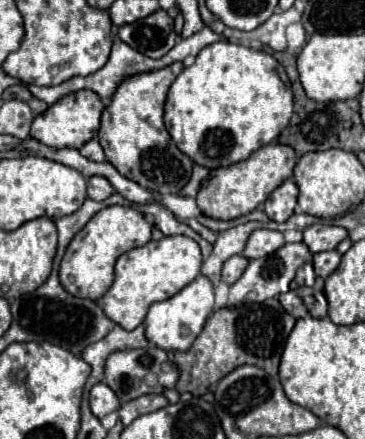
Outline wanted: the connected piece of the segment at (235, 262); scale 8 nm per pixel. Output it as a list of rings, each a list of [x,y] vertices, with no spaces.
[[[233,255],[233,257],[229,257],[229,259],[225,261],[225,265],[223,265],[223,281],[225,281],[227,285],[233,285],[233,283],[241,277],[241,273],[245,271],[247,263],[249,263],[249,259],[243,257],[243,255]]]

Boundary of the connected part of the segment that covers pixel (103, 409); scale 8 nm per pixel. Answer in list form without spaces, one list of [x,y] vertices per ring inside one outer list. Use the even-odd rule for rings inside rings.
[[[97,383],[97,385],[91,389],[89,403],[91,403],[93,415],[99,417],[99,419],[103,419],[107,413],[119,409],[119,399],[117,399],[117,395],[115,395],[113,389],[111,389],[109,385],[105,385],[105,383]]]

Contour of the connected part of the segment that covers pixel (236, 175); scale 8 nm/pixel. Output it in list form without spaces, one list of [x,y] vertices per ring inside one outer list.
[[[271,143],[261,147],[257,153],[253,153],[253,157],[239,161],[235,165],[229,167],[221,167],[217,169],[199,189],[197,195],[197,205],[201,207],[201,211],[213,219],[237,219],[241,215],[251,213],[253,209],[257,209],[261,203],[265,203],[265,199],[285,181],[293,175],[293,167],[297,163],[297,155],[295,149],[289,145],[281,145],[281,143]]]

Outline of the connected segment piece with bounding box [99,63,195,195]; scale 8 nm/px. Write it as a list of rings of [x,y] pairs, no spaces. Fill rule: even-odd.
[[[173,63],[159,71],[141,73],[125,79],[113,95],[111,105],[103,111],[99,143],[107,161],[131,181],[157,193],[179,193],[191,179],[193,161],[181,153],[165,129],[163,109],[171,83],[183,71],[183,63]]]

